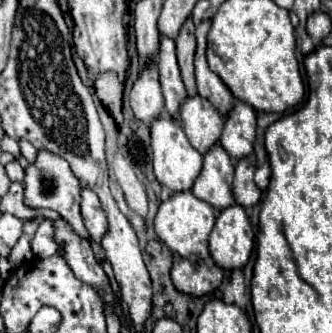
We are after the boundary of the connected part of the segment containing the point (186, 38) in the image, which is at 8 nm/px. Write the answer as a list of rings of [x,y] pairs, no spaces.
[[[190,17],[184,21],[178,37],[176,37],[176,53],[178,53],[178,65],[182,71],[182,81],[186,85],[186,91],[190,95],[196,95],[196,81],[194,81],[194,49],[196,49],[196,37],[194,37],[196,25],[190,21]]]

